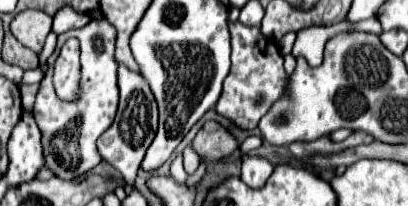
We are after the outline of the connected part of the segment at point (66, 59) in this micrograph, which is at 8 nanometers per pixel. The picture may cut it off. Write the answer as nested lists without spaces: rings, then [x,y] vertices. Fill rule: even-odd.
[[[68,39],[60,49],[54,63],[53,85],[56,94],[64,101],[74,101],[80,93],[80,45],[76,39]]]

